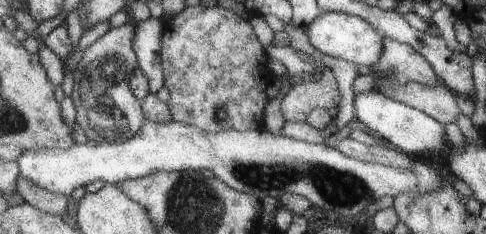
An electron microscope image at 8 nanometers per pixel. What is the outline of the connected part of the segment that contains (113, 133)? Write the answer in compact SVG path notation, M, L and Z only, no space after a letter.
M130 19L126 24L111 29L85 51L75 71L71 99L77 114L76 121L87 138L98 144L127 142L141 130L146 121L142 101L135 96L128 83L139 66L134 49L138 24Z

